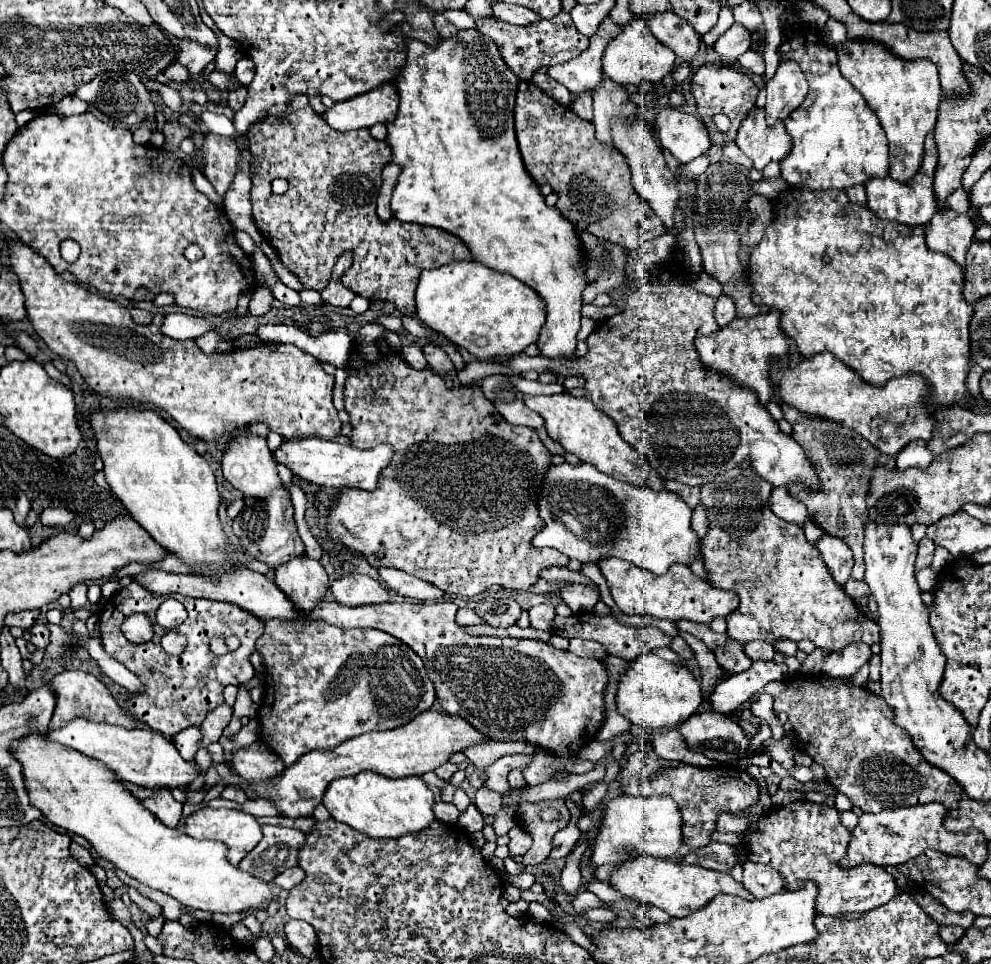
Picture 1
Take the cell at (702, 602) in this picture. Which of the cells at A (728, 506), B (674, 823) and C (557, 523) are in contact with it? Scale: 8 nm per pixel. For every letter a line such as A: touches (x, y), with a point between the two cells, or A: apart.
A: touches (725, 589)
B: apart
C: touches (643, 568)

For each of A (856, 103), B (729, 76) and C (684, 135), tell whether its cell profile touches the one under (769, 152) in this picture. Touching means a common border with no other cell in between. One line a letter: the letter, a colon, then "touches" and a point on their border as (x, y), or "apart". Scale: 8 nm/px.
A: touches (791, 142)
B: touches (742, 121)
C: apart

